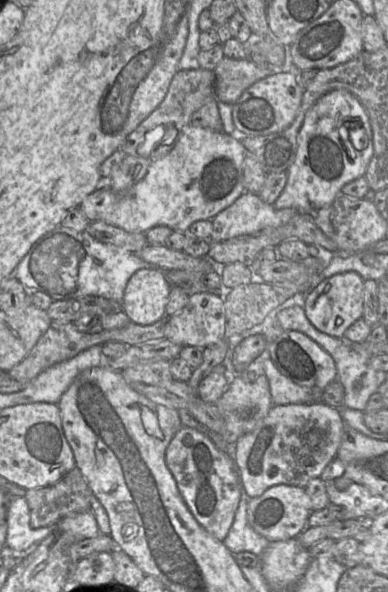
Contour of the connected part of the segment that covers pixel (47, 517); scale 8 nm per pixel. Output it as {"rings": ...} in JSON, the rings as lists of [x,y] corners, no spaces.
{"rings":[[[76,467],[53,485],[29,489],[25,498],[30,510],[30,526],[32,528],[54,526],[66,516],[91,510],[92,495],[93,492],[85,477]]]}

